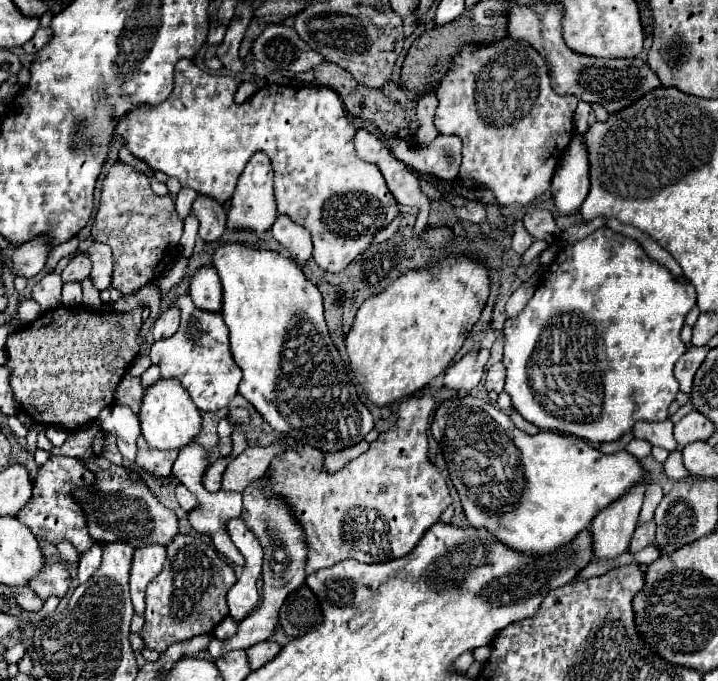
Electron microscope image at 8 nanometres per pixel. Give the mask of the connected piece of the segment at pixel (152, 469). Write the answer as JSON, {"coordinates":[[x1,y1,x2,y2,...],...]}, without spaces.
{"coordinates":[[143,436,137,438,137,458,135,458,135,464,145,470,147,474,151,474,153,478,161,478,165,482,169,482,173,478,171,474,171,468,173,468,173,462,177,458,177,450,153,450]]}

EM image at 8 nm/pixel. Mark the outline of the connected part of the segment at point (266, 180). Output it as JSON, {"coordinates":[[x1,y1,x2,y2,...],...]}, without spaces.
{"coordinates":[[257,152,249,164,245,166,243,174,239,176,235,194,229,204,229,214,227,214,227,228,229,230,251,230,255,234,267,232,273,222,277,220,277,208,275,208,275,198,273,198,273,170,271,162,265,154]]}

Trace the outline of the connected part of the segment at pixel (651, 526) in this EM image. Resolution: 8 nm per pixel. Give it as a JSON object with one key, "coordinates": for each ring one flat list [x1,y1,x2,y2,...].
{"coordinates":[[649,520,645,524,639,524,633,532,633,538,631,538,631,544,629,544,629,550,631,552,639,552,643,550,645,546,653,544,653,538,655,538,655,520]]}

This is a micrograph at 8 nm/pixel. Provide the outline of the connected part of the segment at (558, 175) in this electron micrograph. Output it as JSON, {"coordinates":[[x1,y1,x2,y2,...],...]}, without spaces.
{"coordinates":[[575,136,553,176,553,200,561,214,573,214,589,194,589,156,583,138]]}

